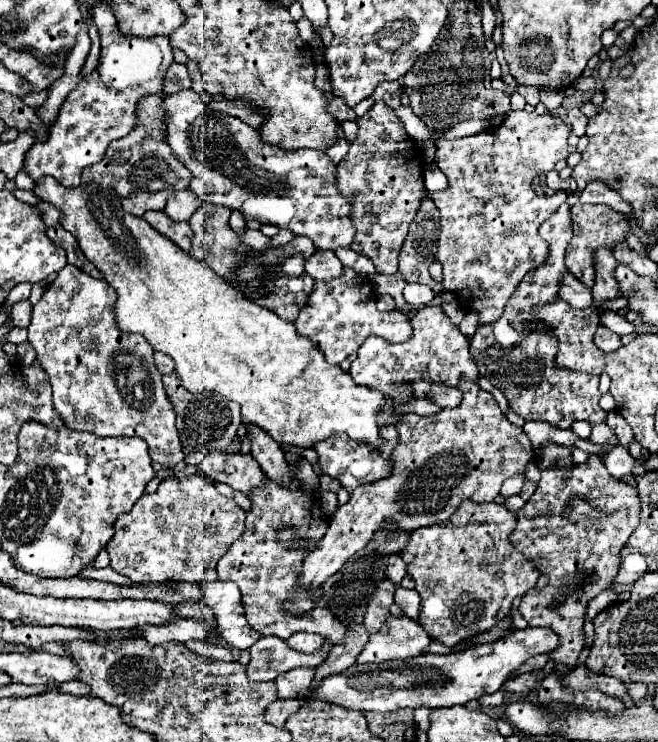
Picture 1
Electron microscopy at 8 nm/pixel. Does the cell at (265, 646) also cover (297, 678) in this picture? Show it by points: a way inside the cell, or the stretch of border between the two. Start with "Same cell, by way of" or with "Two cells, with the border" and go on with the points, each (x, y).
Two cells, with the border (274, 682), (278, 675), (291, 671), (292, 669), (297, 669), (298, 667), (315, 668)

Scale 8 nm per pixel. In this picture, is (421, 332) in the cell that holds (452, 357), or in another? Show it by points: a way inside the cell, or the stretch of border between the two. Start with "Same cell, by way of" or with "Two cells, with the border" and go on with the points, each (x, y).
Same cell, by way of (440, 340)

